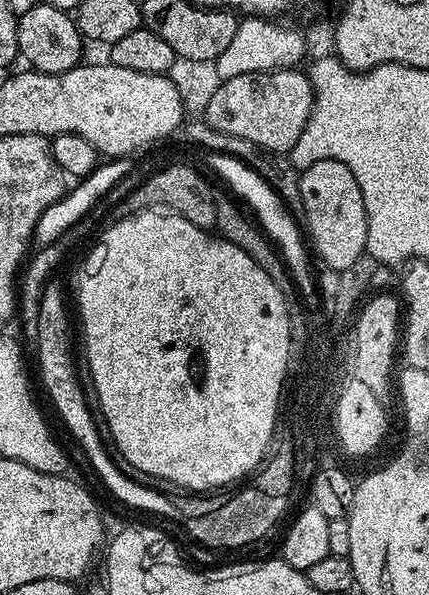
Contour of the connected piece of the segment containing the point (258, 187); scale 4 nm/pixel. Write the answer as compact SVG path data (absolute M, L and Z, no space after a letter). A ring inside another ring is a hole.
M215 154L212 155L210 159L212 170L232 188L230 191L234 193L244 205L247 203L248 206L255 211L253 216L257 221L258 227L266 233L271 243L281 253L286 267L293 277L294 287L298 289L299 292L303 291L305 295L314 297L317 292L317 285L313 275L313 264L307 261L307 252L309 256L309 248L305 243L304 233L301 231L296 217L292 215L287 205L283 203L281 197L279 197L279 195L274 192L248 164L242 164L237 158ZM294 219L297 225L295 225Z

